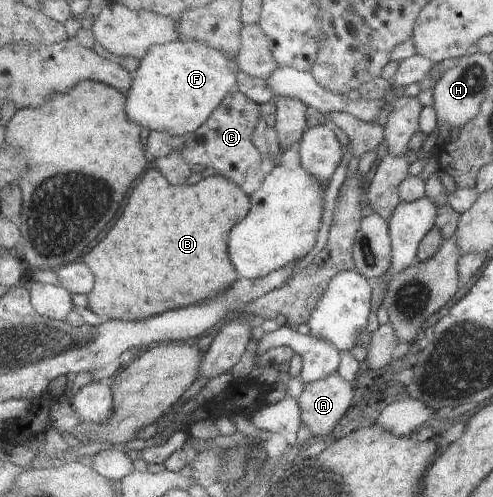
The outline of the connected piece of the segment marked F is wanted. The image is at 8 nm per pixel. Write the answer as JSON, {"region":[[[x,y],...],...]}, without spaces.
{"region":[[[198,40],[176,41],[150,48],[133,72],[133,87],[126,94],[129,119],[151,132],[184,136],[208,122],[228,95],[238,90],[241,66],[236,58]]]}

